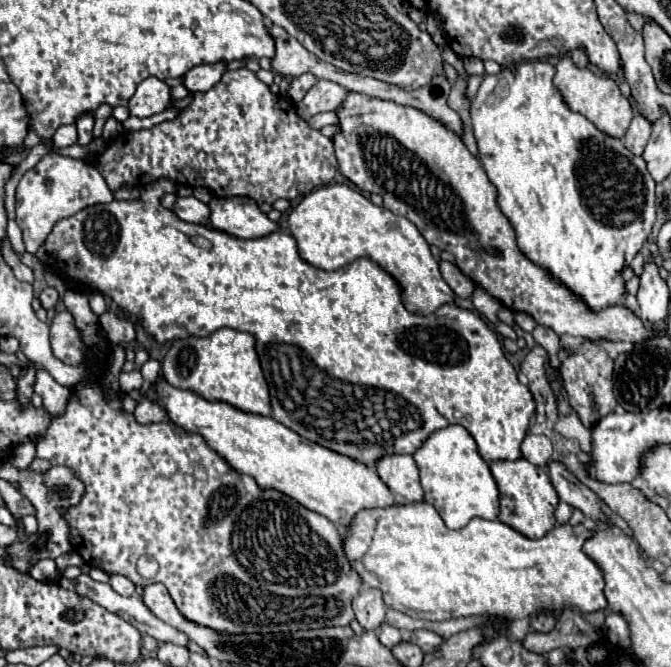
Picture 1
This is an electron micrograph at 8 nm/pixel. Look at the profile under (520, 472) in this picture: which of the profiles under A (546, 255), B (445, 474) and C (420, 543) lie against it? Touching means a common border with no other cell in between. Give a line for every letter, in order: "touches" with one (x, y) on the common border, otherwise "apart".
A: apart
B: touches (497, 486)
C: touches (523, 533)

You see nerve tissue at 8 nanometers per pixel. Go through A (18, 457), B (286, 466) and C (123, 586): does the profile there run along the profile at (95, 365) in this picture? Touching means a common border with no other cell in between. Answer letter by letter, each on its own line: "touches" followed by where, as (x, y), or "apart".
A: touches (35, 454)
B: touches (254, 477)
C: touches (125, 576)

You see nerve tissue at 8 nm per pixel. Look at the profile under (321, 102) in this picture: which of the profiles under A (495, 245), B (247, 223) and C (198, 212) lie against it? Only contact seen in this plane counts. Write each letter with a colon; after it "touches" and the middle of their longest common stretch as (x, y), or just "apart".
A: touches (344, 101)
B: apart
C: apart

